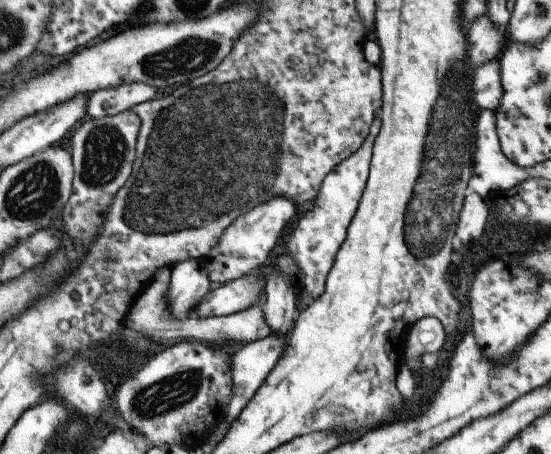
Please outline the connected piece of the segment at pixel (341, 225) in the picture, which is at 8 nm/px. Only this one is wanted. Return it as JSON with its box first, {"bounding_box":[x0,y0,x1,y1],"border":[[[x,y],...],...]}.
{"bounding_box":[285,111,381,313],"border":[[[375,111],[374,119],[368,128],[368,135],[361,146],[325,175],[314,198],[313,208],[299,218],[287,238],[287,244],[285,244],[287,252],[294,258],[295,264],[298,264],[301,274],[297,313],[307,308],[307,305],[323,294],[326,274],[330,271],[337,249],[346,237],[346,228],[356,213],[368,179],[372,144],[380,127],[380,117],[381,111]]]}

